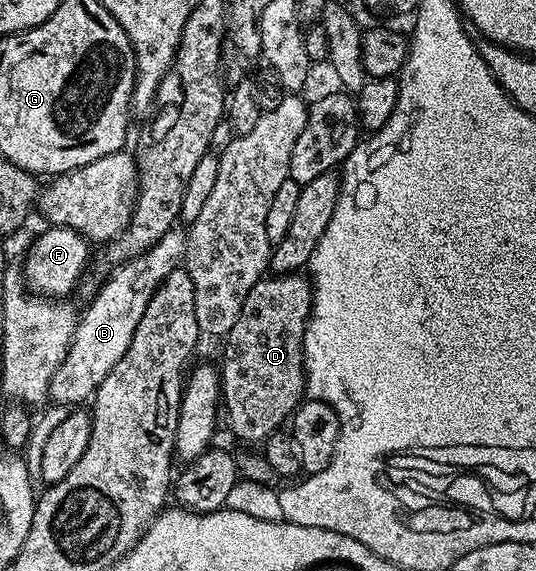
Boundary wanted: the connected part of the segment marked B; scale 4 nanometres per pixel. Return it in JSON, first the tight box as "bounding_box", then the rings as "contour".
{"bounding_box":[49,233,173,407],"contour":[[[165,233],[146,253],[123,260],[123,265],[111,275],[110,281],[104,282],[102,290],[91,299],[86,313],[84,309],[78,318],[78,326],[72,343],[64,355],[64,363],[60,363],[56,375],[52,375],[50,380],[49,400],[53,404],[76,407],[81,403],[89,402],[100,387],[100,383],[104,383],[108,371],[112,371],[112,367],[116,367],[116,363],[124,359],[124,351],[128,351],[128,343],[132,343],[132,335],[136,335],[136,327],[140,324],[140,318],[144,315],[145,309],[148,308],[148,299],[152,299],[158,285],[164,283],[164,279],[173,271],[170,265],[172,261],[168,259],[168,243],[170,239]]]}

